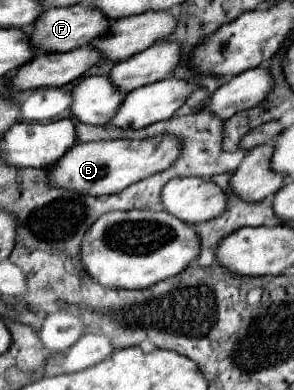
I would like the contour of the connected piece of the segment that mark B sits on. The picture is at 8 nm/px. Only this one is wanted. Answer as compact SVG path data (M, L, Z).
M159 136L149 140L101 140L75 144L65 152L61 160L49 166L49 184L87 196L109 196L125 190L127 186L167 170L179 156L179 142L171 136Z

